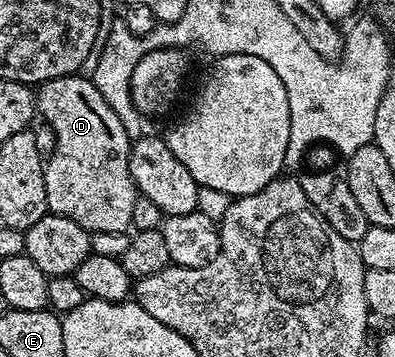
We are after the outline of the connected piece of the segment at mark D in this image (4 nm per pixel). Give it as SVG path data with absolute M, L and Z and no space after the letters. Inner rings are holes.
M71 75L69 77L57 77L46 82L36 93L36 109L40 114L41 120L45 124L50 125L56 131L56 147L54 153L45 162L46 170L44 171L44 191L48 191L48 210L51 213L72 219L76 223L80 223L80 227L87 229L91 235L100 231L120 231L127 232L132 226L132 207L136 204L139 191L134 185L132 179L132 171L130 170L130 147L132 144L132 136L126 130L126 125L122 122L122 117L117 113L115 106L111 102L104 99L104 95L100 95L100 91L96 91L93 80L82 78L82 75Z

